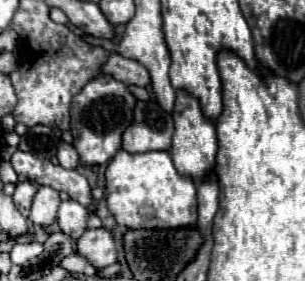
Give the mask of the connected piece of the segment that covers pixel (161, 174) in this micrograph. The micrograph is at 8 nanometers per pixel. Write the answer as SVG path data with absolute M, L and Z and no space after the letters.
M119 150L105 170L107 180L107 206L115 216L117 224L131 230L175 230L175 228L189 228L197 222L195 210L195 182L189 176L183 176L173 166L169 152L143 152L143 154L129 154Z

